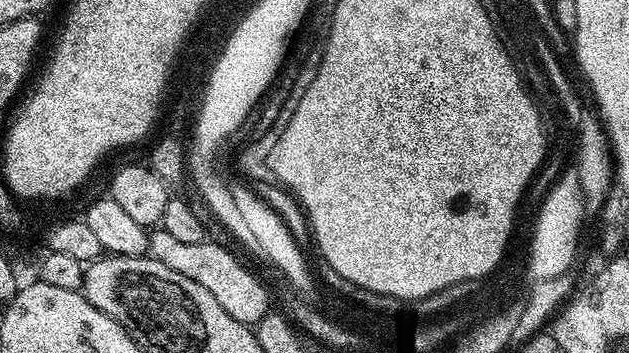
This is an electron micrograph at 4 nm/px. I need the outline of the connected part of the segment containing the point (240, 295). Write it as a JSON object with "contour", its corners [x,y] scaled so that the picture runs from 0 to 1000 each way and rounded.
{"contour":[[[250,649],[238,663],[237,705],[242,731],[251,734],[266,762],[278,762],[278,773],[291,773],[291,785],[304,785],[304,796],[323,807],[374,909],[391,921],[407,921],[420,892],[429,890],[428,824],[362,711],[345,688],[328,683],[316,694],[302,694],[299,683],[283,683],[261,649]]]}

